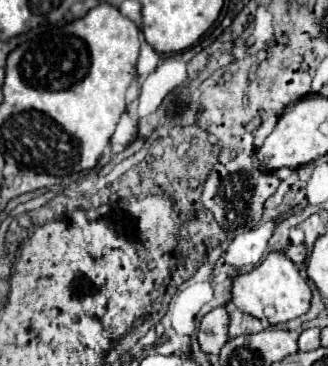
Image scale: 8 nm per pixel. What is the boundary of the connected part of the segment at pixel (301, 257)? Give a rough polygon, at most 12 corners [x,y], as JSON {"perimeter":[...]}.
{"perimeter":[[290,246],[286,254],[294,264],[304,264],[308,257],[304,246]]}

